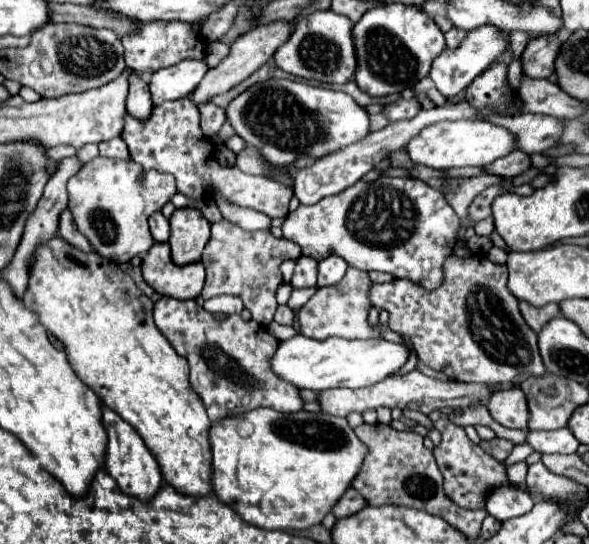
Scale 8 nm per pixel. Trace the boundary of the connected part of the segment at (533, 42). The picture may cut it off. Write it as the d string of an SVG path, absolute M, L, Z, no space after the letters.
M534 37L528 41L520 61L522 73L532 79L546 79L554 73L554 59L558 55L560 41L548 37Z

